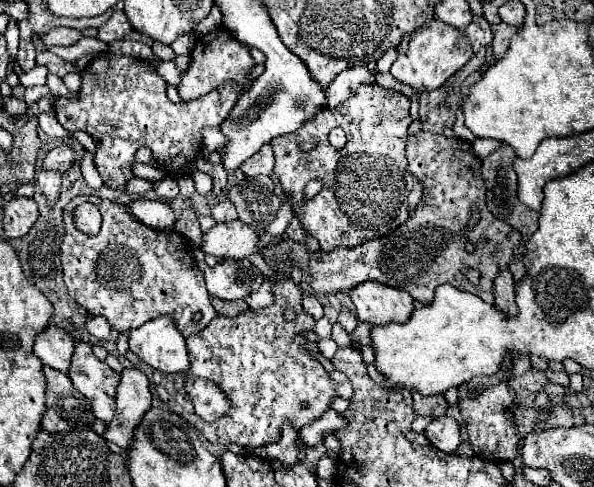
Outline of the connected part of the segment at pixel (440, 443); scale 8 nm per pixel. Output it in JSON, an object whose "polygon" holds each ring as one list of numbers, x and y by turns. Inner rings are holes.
{"polygon":[[449,415,433,419,425,429,425,437,429,439,429,443,435,449,439,449,443,453,453,453,461,443,459,423]]}

